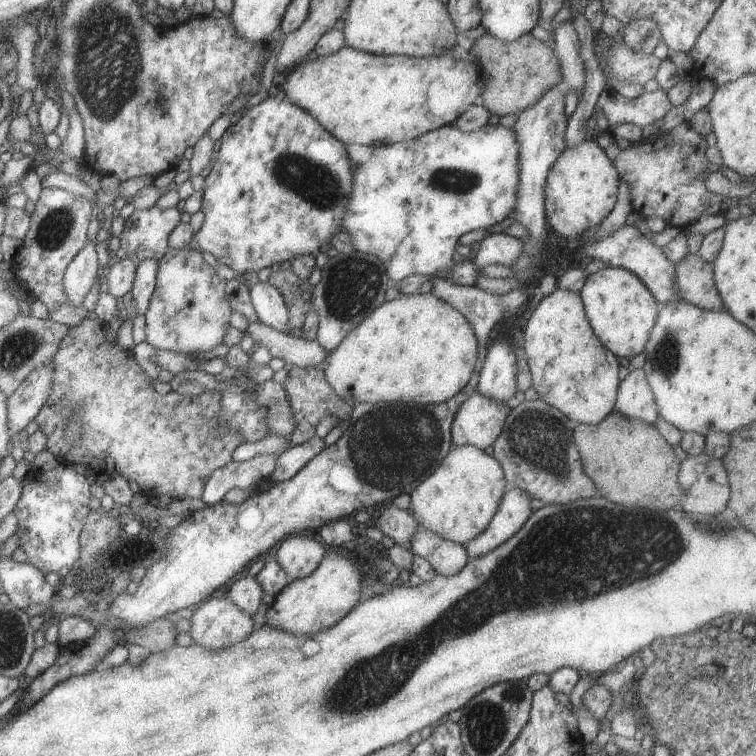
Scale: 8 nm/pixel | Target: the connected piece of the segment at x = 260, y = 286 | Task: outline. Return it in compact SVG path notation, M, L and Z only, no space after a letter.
M258 282L251 285L248 293L258 320L287 335L291 329L288 323L288 306L279 289L269 282Z

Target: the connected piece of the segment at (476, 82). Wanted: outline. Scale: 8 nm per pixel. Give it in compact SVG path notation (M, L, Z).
M484 33L473 41L468 51L457 44L443 56L379 56L351 47L341 47L333 54L303 60L287 74L281 95L287 102L308 112L344 145L388 145L411 140L454 120L468 107L480 103L490 114L501 117L519 113L531 106L546 90L561 85L560 64L551 44L534 39L529 33L512 41L500 41Z

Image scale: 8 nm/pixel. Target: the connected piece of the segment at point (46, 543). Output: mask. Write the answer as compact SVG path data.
M59 463L48 471L30 468L21 481L20 497L12 510L18 524L18 544L28 562L44 575L55 572L61 580L65 574L71 573L78 560L78 536L90 511L87 503L91 498L91 477L75 474L74 467Z

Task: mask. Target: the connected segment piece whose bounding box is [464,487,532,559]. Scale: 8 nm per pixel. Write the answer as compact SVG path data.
M507 487L497 507L497 512L486 529L464 546L468 558L483 556L511 538L532 513L529 508L530 499L531 497L525 491Z

